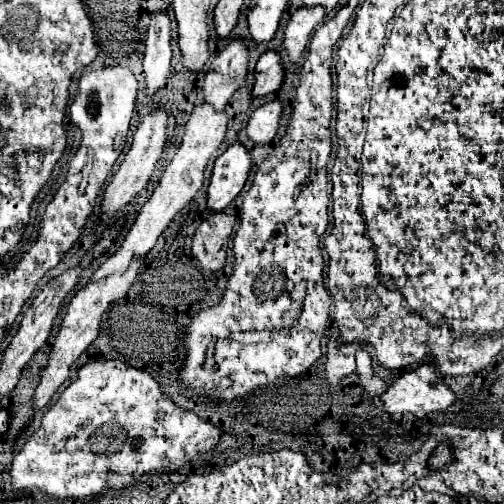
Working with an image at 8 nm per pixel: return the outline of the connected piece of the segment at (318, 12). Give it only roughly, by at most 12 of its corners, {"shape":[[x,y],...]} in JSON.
{"shape":[[324,6],[298,8],[284,30],[282,48],[298,62],[324,20]]}

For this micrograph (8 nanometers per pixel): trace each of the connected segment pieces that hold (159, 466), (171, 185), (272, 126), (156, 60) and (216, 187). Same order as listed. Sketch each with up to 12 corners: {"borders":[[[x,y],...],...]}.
{"borders":[[[92,360],[10,468],[90,502],[208,458],[220,430]],[[192,110],[184,140],[120,248],[92,280],[128,270],[194,198],[226,112]],[[272,100],[250,114],[246,134],[268,144],[280,124],[282,102]],[[152,16],[144,40],[146,96],[170,74],[170,18]],[[236,142],[214,162],[208,208],[222,212],[244,188],[250,156]]]}

